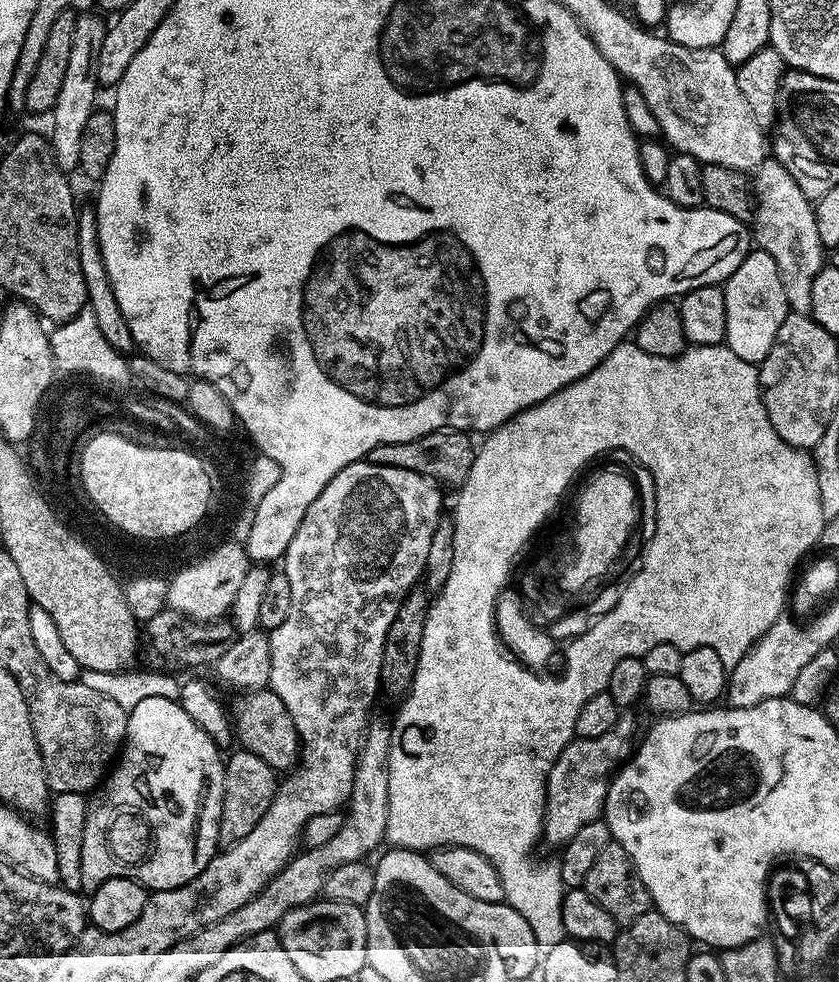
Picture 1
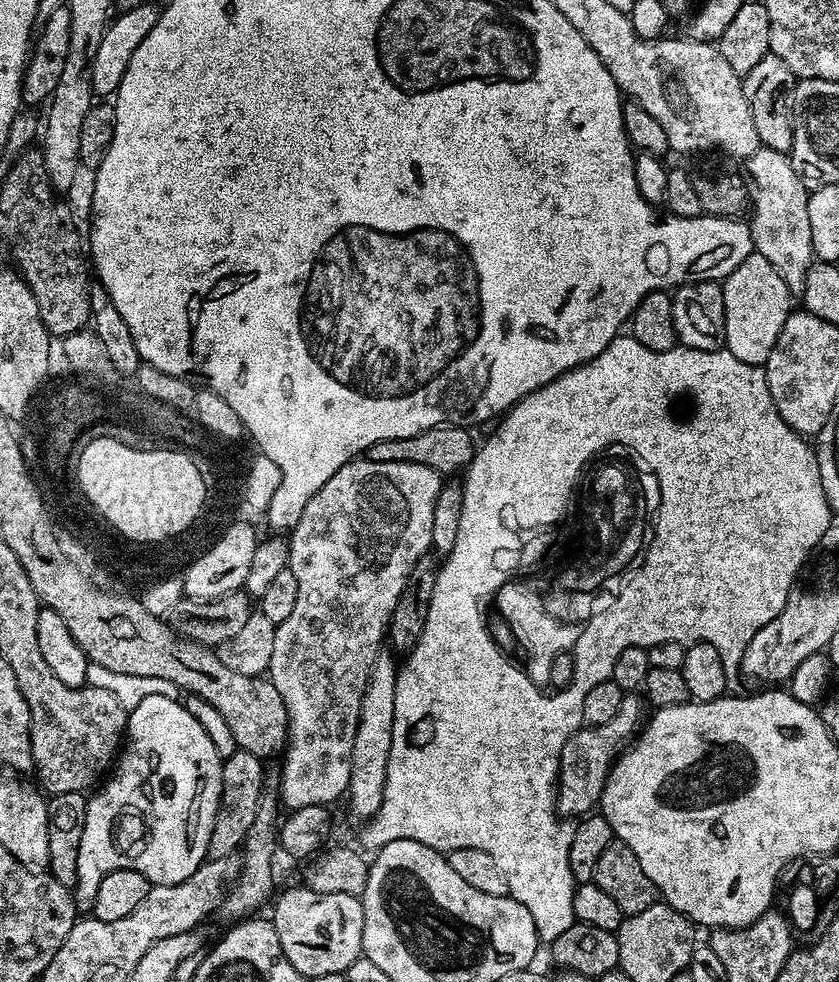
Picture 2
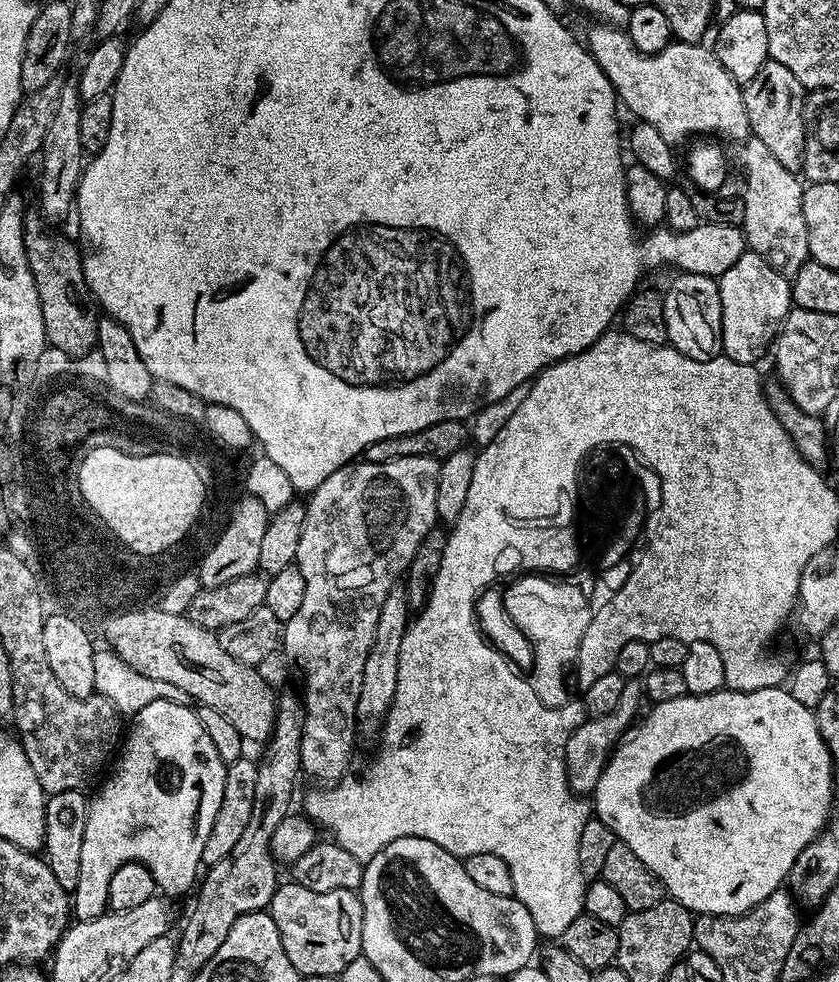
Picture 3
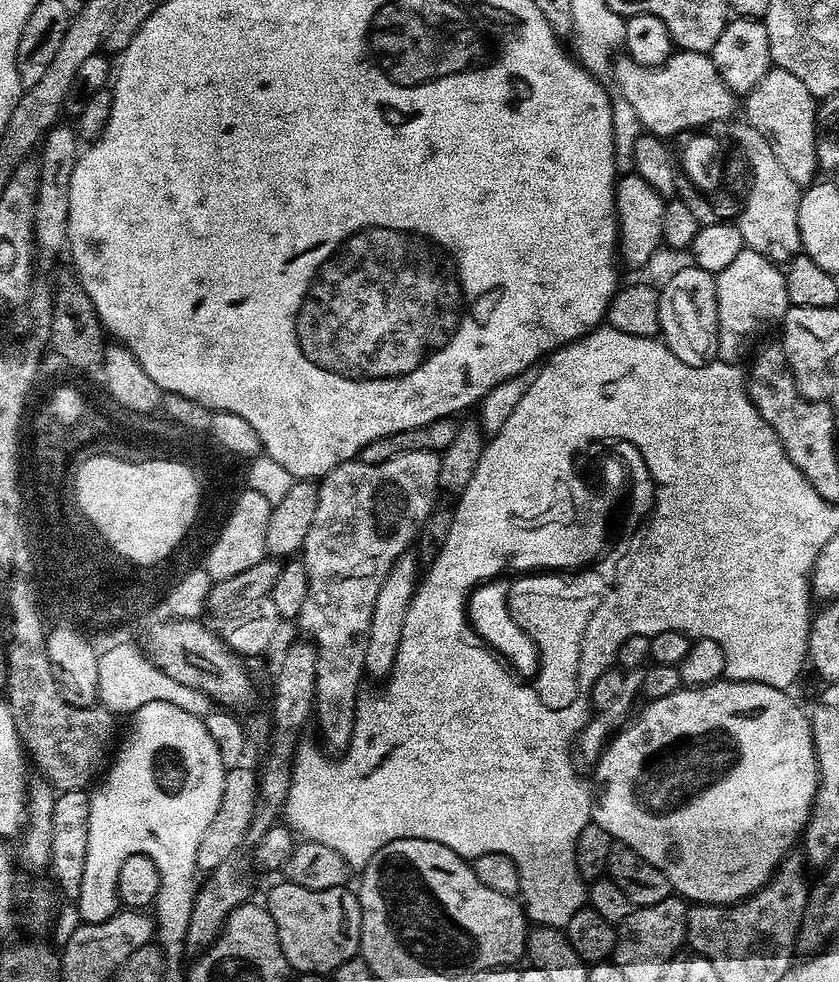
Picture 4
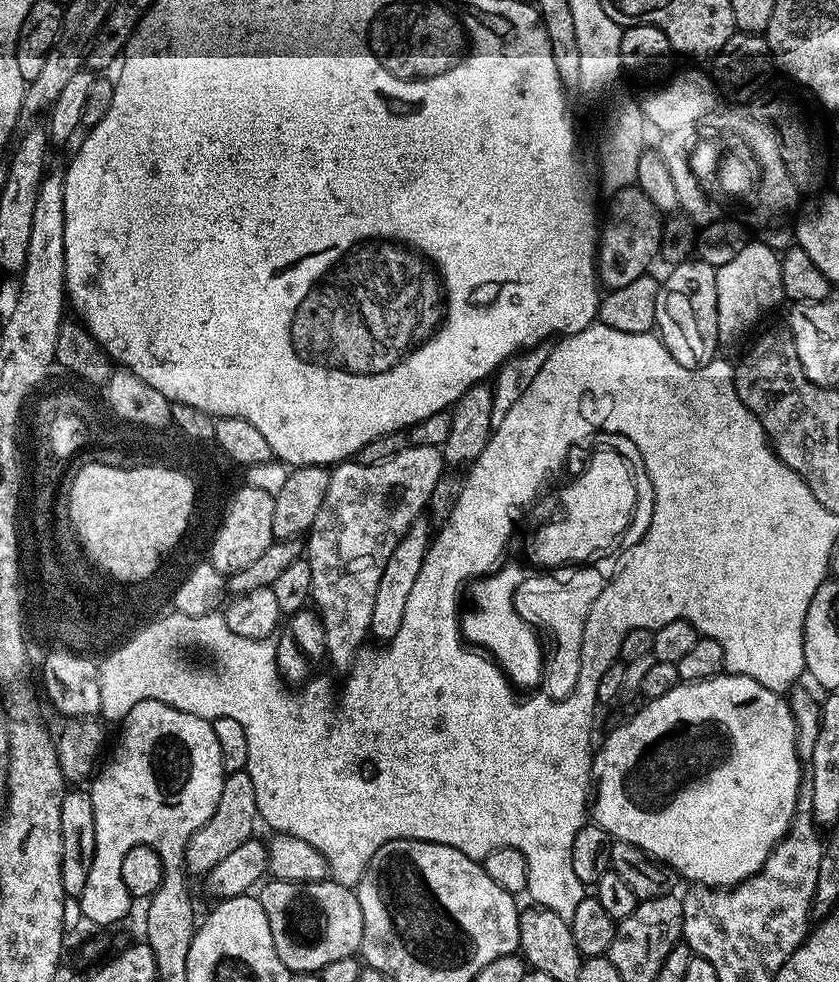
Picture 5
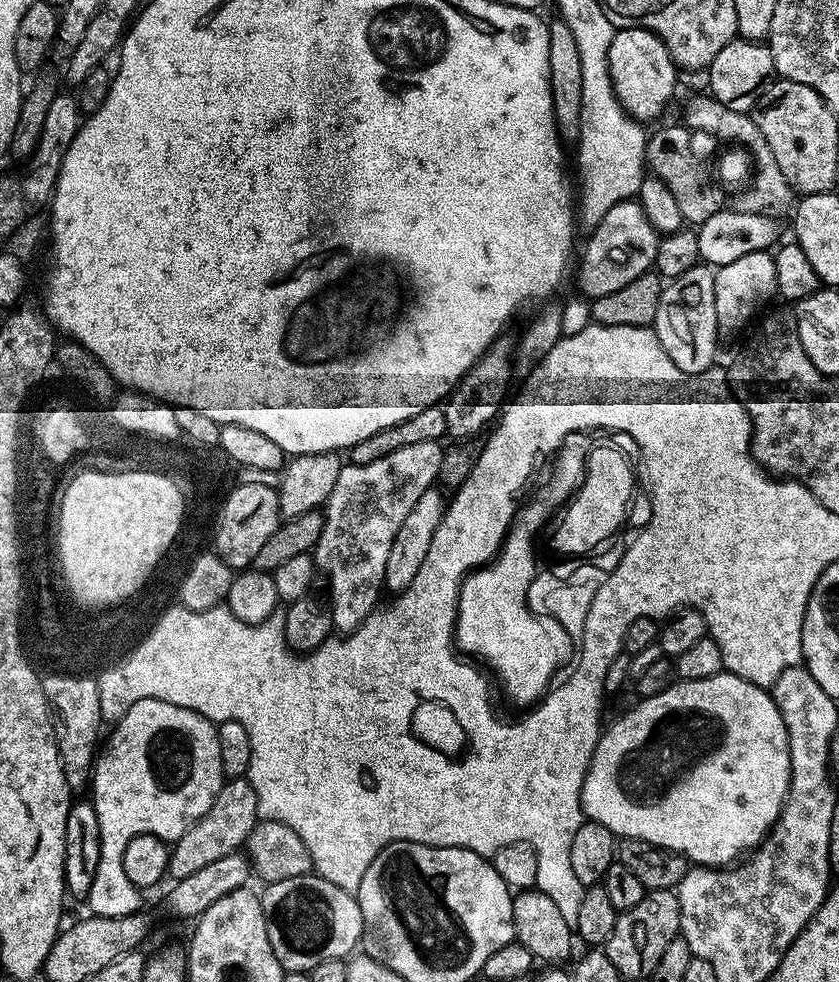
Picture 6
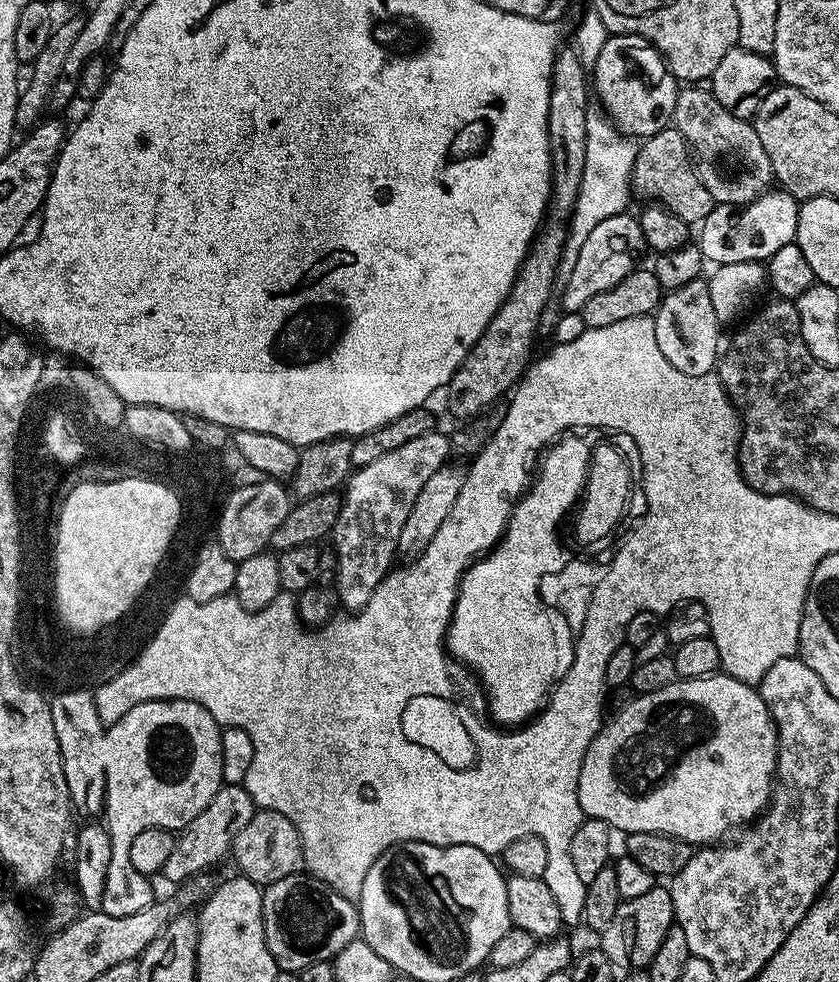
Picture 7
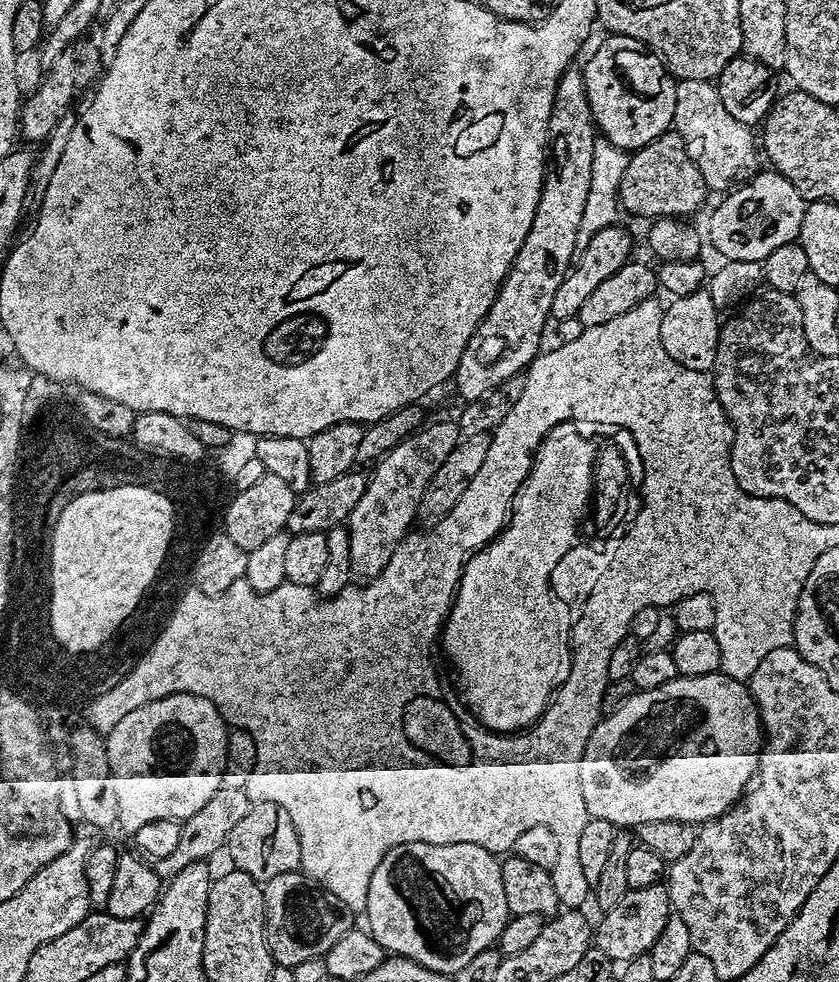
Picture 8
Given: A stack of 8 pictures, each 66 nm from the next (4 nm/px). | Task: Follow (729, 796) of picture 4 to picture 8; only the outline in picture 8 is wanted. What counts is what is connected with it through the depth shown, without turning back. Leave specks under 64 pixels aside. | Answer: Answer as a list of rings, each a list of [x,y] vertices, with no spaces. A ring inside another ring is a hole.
[[[718,671],[705,676],[677,676],[676,679],[666,682],[666,686],[658,686],[658,690],[646,690],[636,692],[614,714],[603,717],[600,723],[592,731],[592,737],[588,739],[586,750],[582,754],[580,763],[580,793],[586,802],[586,810],[593,820],[605,820],[615,824],[624,830],[632,830],[646,822],[682,822],[683,824],[695,824],[697,826],[708,823],[709,820],[718,818],[731,808],[747,788],[750,778],[760,767],[760,753],[762,751],[762,725],[760,712],[752,701],[752,694],[747,683],[725,676]]]

